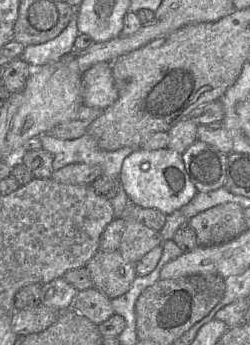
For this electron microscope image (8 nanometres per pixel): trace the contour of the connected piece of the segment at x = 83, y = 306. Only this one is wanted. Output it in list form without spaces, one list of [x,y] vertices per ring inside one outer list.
[[[95,287],[78,291],[72,308],[97,326],[115,314],[111,299]]]

